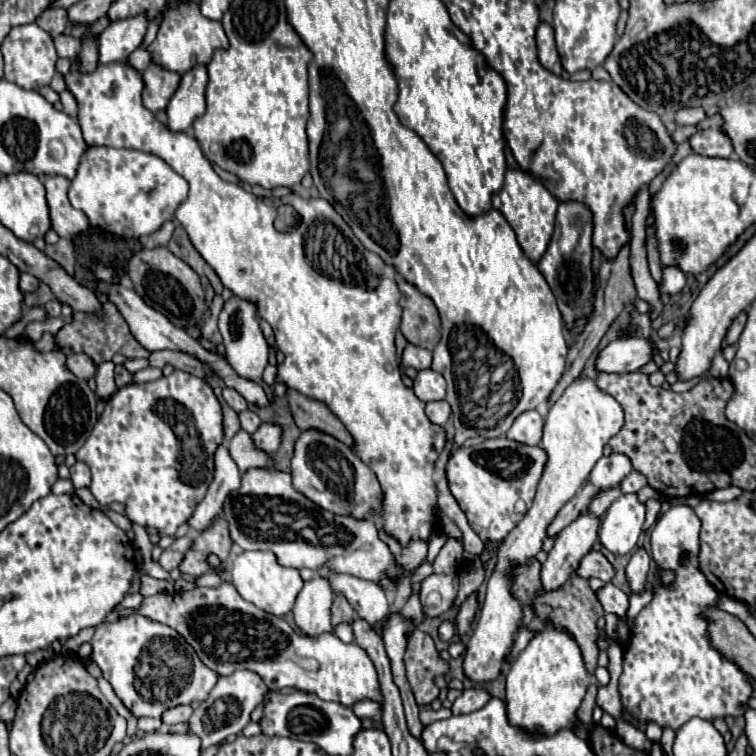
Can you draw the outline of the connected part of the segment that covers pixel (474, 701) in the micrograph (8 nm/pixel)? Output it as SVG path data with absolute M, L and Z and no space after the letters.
M470 688L464 690L460 698L454 700L452 704L452 714L470 714L474 710L480 710L488 702L488 694L482 688Z

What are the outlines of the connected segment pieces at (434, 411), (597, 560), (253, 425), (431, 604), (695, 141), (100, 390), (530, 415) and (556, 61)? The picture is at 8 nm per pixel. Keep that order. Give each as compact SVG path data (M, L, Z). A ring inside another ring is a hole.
M436 400L436 402L426 402L426 416L434 422L444 426L448 416L450 416L450 404L446 400Z
M588 552L580 560L580 568L578 568L576 574L582 576L582 578L596 576L602 582L610 582L614 578L614 566L606 560L606 556L602 552Z
M246 410L246 412L240 414L240 424L242 424L242 428L244 428L248 434L252 434L252 432L258 430L258 426L260 426L262 422L260 422L260 418L258 418L252 410Z
M428 576L420 584L420 602L424 618L436 618L450 610L458 592L456 576Z
M720 128L700 130L690 138L690 146L694 152L702 156L716 156L716 158L730 158L732 156L732 142Z
M104 362L96 370L96 396L98 400L108 400L116 392L114 384L114 364Z
M528 410L514 420L506 436L522 444L536 446L542 438L542 428L544 428L544 418L536 410Z
M542 22L542 26L538 26L536 30L536 48L538 48L538 60L544 68L548 68L554 74L562 72L562 64L560 64L560 56L556 50L556 42L554 42L554 30L550 24Z

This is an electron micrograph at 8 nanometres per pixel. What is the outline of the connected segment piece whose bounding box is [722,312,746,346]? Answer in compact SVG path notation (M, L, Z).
M742 312L742 314L732 322L732 326L730 326L730 330L728 330L728 334L726 334L722 346L736 344L738 338L740 338L740 334L742 334L742 330L744 330L744 326L746 326L746 312Z

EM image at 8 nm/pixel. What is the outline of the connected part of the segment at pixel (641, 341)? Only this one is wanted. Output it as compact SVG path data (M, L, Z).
M630 336L626 340L614 340L606 348L602 348L596 356L596 370L598 372L636 372L640 366L652 360L654 346L648 338Z

